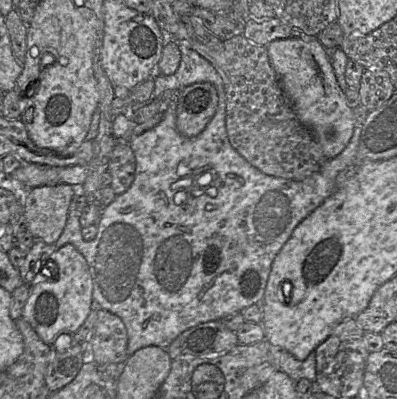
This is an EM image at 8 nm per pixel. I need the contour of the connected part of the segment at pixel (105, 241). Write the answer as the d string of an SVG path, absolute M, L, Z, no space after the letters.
M172 42L176 42L178 44L181 53L181 61L177 71L174 74L161 75L161 79L157 81L158 84L160 84L158 89L161 90L162 85L164 85L166 86L166 90L164 92L166 92L168 90L182 90L183 88L195 83L211 83L216 88L218 94L218 106L214 117L205 127L202 133L194 138L186 138L179 134L176 129L176 110L178 102L173 102L163 114L162 120L158 125L151 130L148 130L135 137L129 143L136 160L134 181L126 192L116 196L112 203L102 209L102 213L98 221L98 232L96 237L92 241L86 241L82 237L82 226L80 224L81 213L77 210L77 198L74 197L70 203L68 218L63 232L58 240L54 243L56 250L65 244L72 244L84 256L89 266L93 281L93 300L98 302L103 310L109 311L123 321L127 330L127 354L129 356L146 346L158 346L167 349L168 346L182 332L191 327L214 320L221 320L230 314L240 313L240 311L253 304L260 304L264 296L267 280L276 255L290 238L296 226L317 207L319 207L336 190L335 180L338 173L353 165L355 162L356 152L358 150L360 136L362 133L362 127L356 126L345 149L336 157L326 160L317 172L303 180L287 180L265 175L247 163L233 149L229 142L225 125L226 94L223 81L219 73L211 63L200 56L196 51L192 50L190 47L186 47L186 42Z

